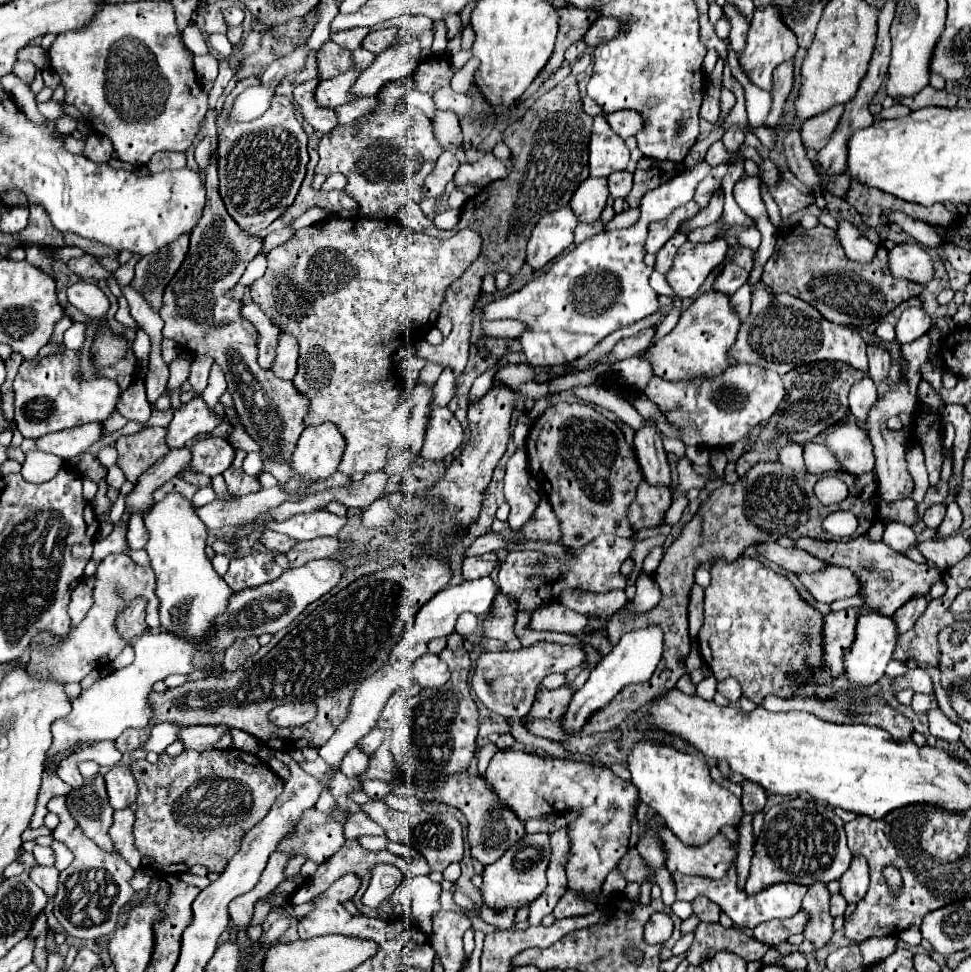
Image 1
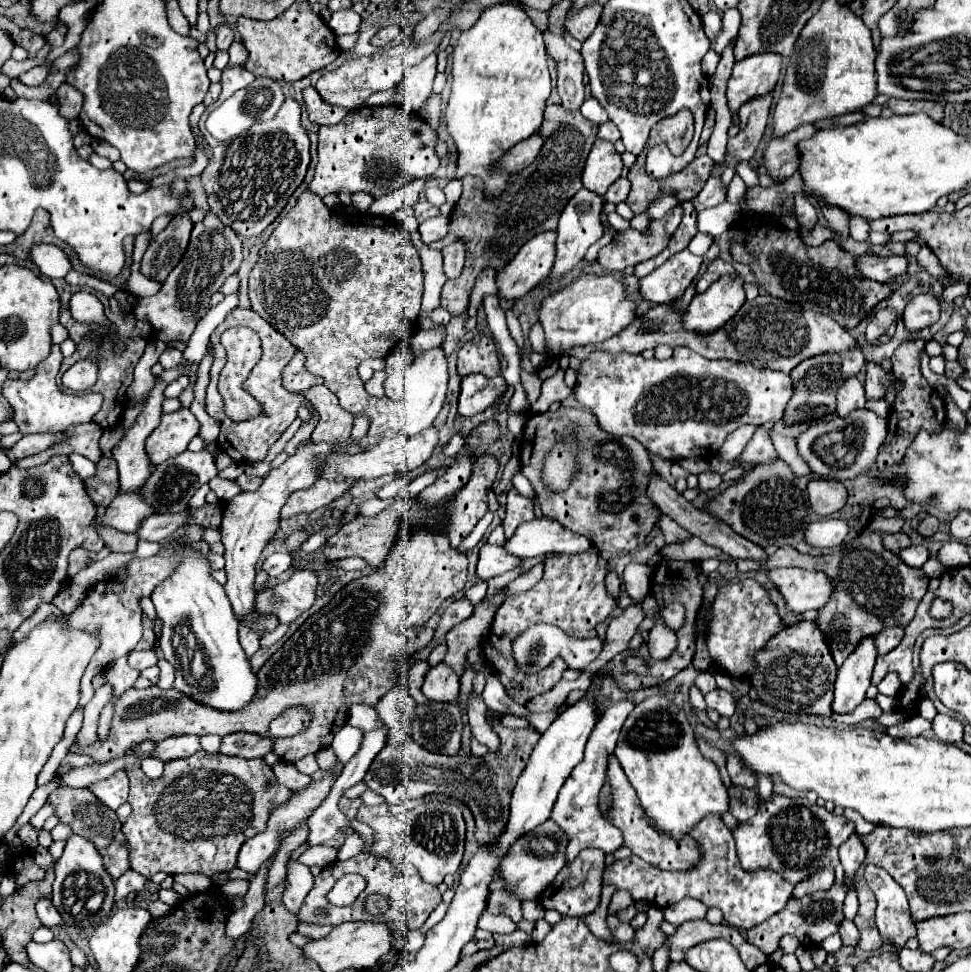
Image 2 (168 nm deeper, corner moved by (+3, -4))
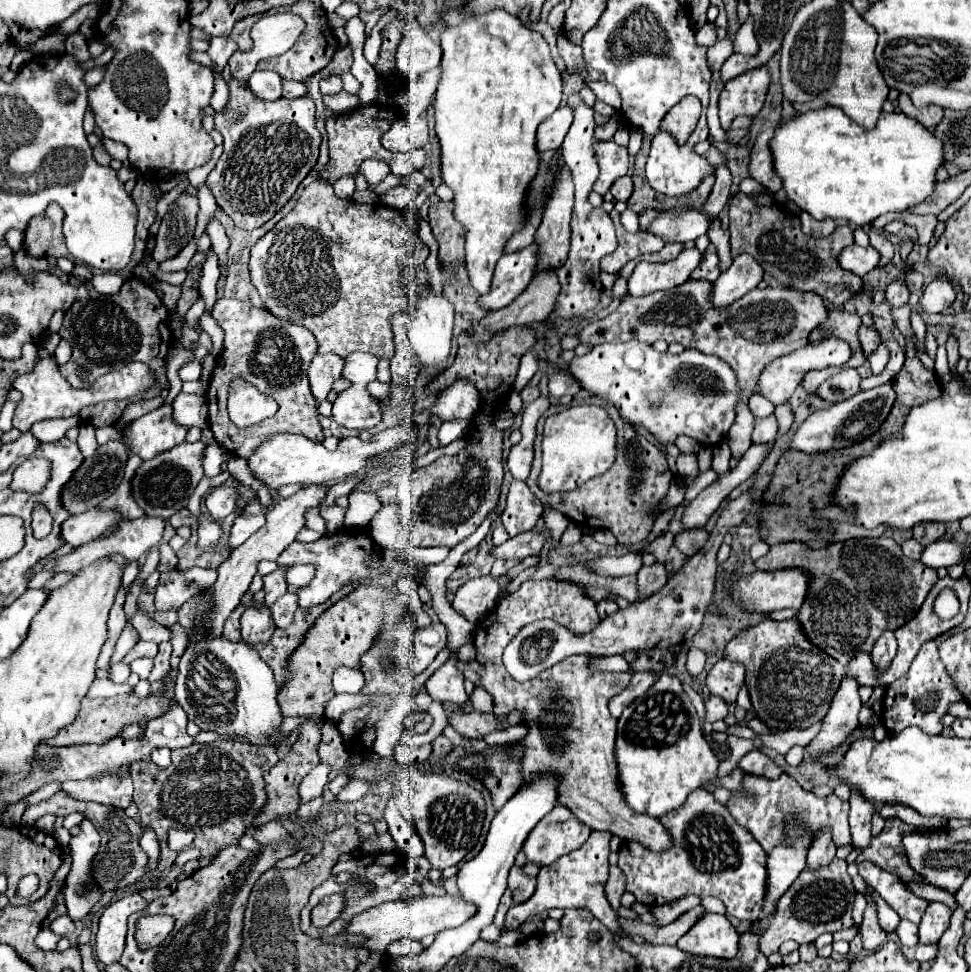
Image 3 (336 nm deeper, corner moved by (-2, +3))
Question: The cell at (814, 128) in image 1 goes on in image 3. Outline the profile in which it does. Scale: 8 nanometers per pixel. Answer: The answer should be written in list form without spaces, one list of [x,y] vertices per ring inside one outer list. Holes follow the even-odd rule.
[[[768,127],[764,129],[754,147],[752,147],[752,155],[750,155],[750,177],[754,177],[758,183],[762,183],[770,193],[778,191],[782,187],[782,179],[778,177],[776,169],[774,169],[774,157],[770,151],[770,139],[774,137],[776,127]]]

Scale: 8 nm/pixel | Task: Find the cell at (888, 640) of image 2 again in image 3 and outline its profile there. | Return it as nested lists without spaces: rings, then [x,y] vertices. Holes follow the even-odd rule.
[[[884,631],[880,635],[880,639],[874,643],[874,649],[872,649],[872,661],[876,667],[880,669],[886,669],[892,661],[892,657],[896,655],[896,637],[892,631]]]

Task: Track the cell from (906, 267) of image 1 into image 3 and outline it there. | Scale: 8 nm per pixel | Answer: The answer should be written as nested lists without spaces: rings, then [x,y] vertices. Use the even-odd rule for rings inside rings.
[[[850,245],[840,253],[840,265],[842,265],[842,269],[848,269],[848,271],[864,277],[874,267],[880,265],[880,253],[874,247]]]

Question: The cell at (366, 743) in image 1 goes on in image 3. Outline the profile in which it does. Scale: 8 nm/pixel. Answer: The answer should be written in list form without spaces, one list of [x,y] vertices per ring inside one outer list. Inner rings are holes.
[[[336,669],[336,675],[332,677],[334,691],[336,693],[360,693],[364,687],[364,675],[356,669]]]

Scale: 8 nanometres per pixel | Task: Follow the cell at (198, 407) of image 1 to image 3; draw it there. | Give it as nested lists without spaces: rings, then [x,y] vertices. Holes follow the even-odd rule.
[[[162,405],[152,413],[136,419],[124,435],[124,441],[138,457],[148,461],[154,459],[158,453],[184,443],[186,433],[188,427],[174,421],[172,405]]]

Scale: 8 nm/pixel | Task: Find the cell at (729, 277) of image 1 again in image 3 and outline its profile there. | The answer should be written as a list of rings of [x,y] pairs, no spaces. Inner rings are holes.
[[[706,253],[704,263],[692,271],[694,279],[708,279],[710,283],[714,283],[720,275],[720,265],[718,265],[718,255],[716,253]]]

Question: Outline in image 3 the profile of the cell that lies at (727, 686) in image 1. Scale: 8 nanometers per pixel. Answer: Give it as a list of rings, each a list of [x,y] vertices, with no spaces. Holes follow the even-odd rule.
[[[710,695],[706,701],[706,719],[708,721],[718,721],[728,715],[728,703],[722,697]]]

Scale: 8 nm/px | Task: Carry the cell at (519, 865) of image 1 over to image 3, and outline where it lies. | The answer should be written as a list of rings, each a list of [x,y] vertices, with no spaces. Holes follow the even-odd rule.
[[[556,805],[528,835],[522,851],[526,859],[544,867],[556,863],[560,857],[580,849],[590,837],[592,829],[576,819],[564,805]]]

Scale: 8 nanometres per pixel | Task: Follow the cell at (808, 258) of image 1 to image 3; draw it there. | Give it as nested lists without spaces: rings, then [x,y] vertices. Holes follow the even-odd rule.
[[[738,193],[730,199],[730,245],[732,257],[740,253],[752,255],[766,273],[770,273],[778,283],[796,291],[812,291],[818,293],[828,305],[842,307],[848,301],[856,299],[864,281],[852,271],[840,269],[838,255],[844,247],[854,243],[852,227],[836,227],[836,231],[828,237],[814,239],[800,231],[800,219],[794,213],[784,211],[770,197],[748,197]]]

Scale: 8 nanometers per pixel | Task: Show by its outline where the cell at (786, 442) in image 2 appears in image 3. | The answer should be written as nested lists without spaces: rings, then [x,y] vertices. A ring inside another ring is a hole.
[[[770,415],[766,419],[756,419],[756,427],[752,433],[752,443],[766,443],[766,441],[774,441],[778,435],[778,423],[776,417]]]

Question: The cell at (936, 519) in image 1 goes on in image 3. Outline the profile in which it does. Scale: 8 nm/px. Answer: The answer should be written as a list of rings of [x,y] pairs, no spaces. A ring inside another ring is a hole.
[[[920,523],[914,527],[914,537],[920,541],[920,545],[928,545],[930,541],[940,539],[944,535],[944,529],[944,523]]]

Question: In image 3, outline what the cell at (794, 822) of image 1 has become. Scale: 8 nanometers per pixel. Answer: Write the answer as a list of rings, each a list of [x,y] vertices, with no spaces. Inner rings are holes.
[[[782,773],[776,781],[756,777],[756,775],[746,775],[744,789],[748,789],[748,793],[754,793],[754,797],[738,795],[738,793],[732,795],[728,801],[728,811],[740,827],[744,827],[752,833],[752,837],[762,845],[764,851],[770,853],[778,843],[786,841],[784,823],[786,823],[786,817],[792,817],[792,815],[802,827],[808,827],[812,841],[816,839],[816,833],[820,829],[828,829],[832,833],[832,841],[836,845],[848,845],[848,841],[850,841],[850,827],[848,827],[850,805],[840,801],[834,793],[824,799],[818,799],[814,793],[802,789],[798,785],[798,781],[794,777],[790,777],[788,773]]]

